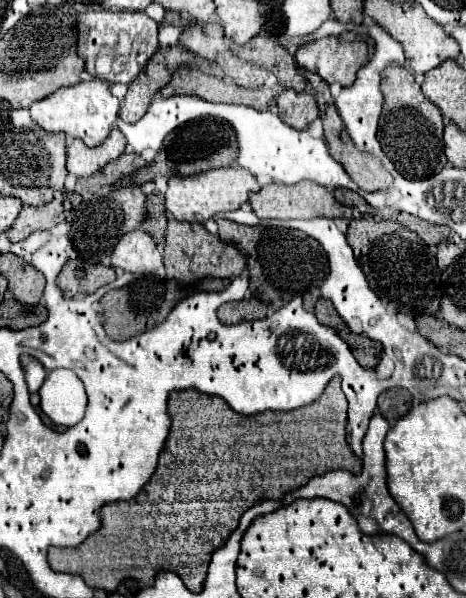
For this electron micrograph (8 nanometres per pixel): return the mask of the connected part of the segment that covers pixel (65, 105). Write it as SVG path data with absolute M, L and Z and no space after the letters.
M94 78L94 80L80 82L70 88L56 90L54 94L46 96L44 100L34 102L34 106L30 106L30 114L32 114L32 120L42 130L70 134L74 138L80 138L86 146L92 148L106 140L108 132L112 130L114 120L118 118L118 108L120 108L120 100L116 96L112 96L110 86L106 82Z

